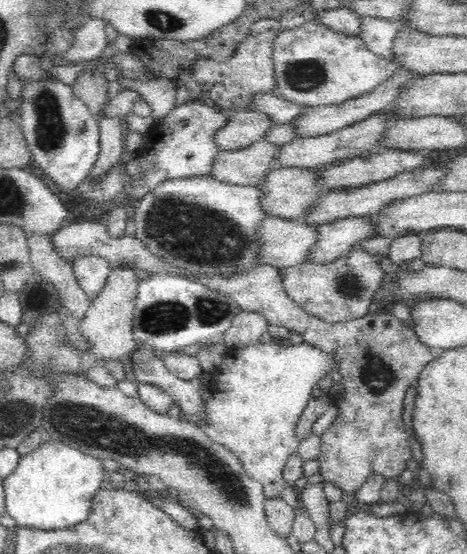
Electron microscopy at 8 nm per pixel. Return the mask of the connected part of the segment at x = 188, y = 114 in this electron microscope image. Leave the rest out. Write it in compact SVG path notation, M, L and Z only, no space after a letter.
M187 101L169 112L145 133L145 144L137 155L122 157L120 162L123 162L123 167L130 177L124 197L132 204L168 180L210 176L213 163L222 153L216 143L216 136L229 121L228 111L215 111L199 101Z

